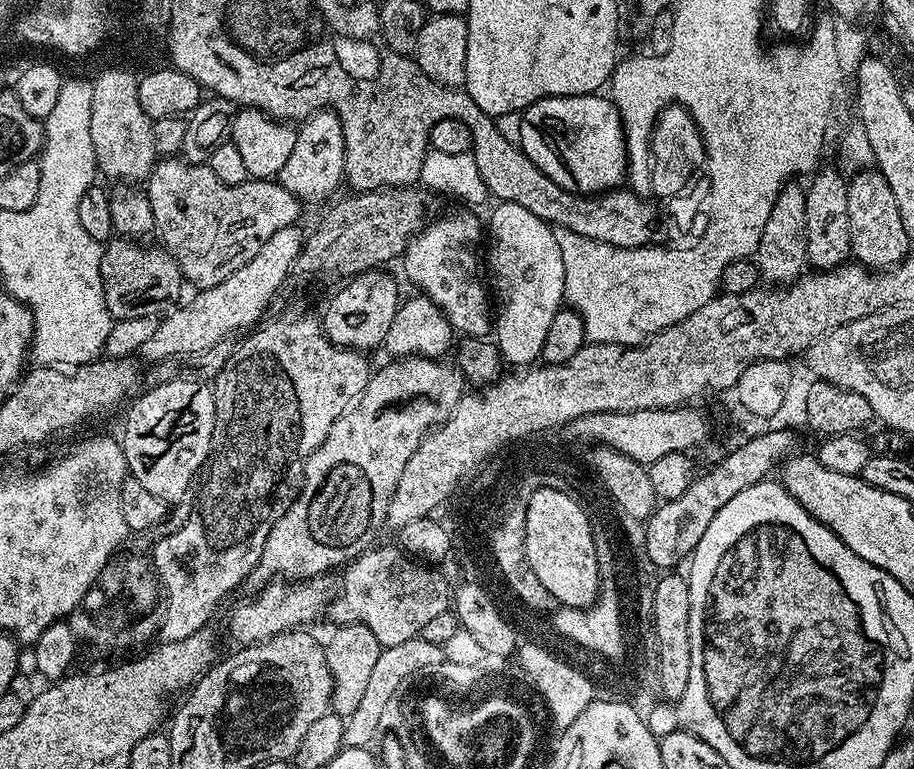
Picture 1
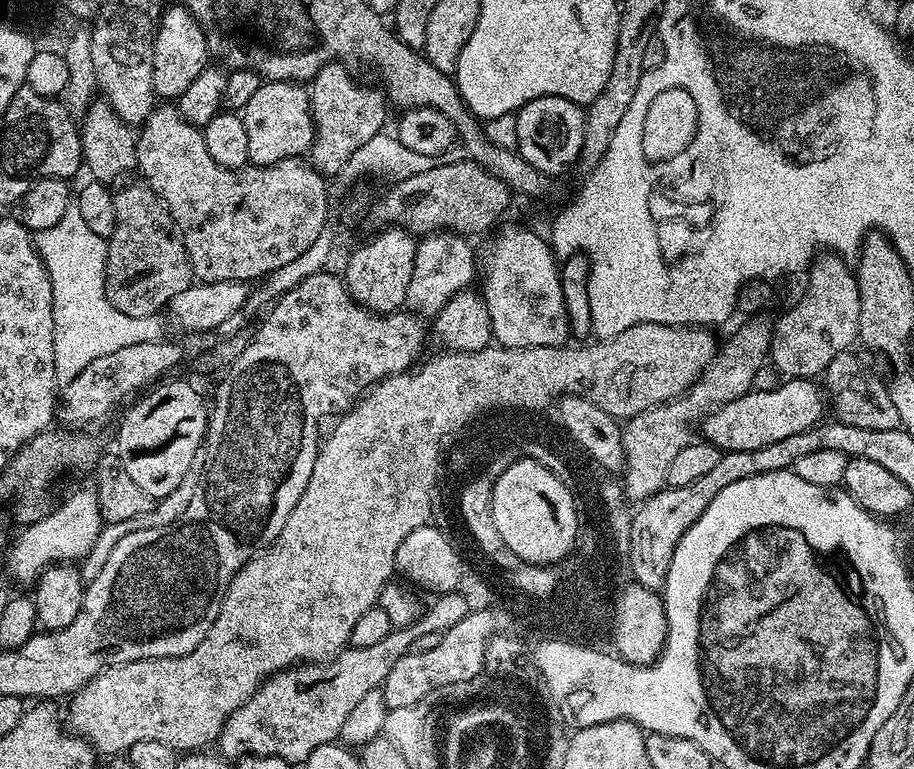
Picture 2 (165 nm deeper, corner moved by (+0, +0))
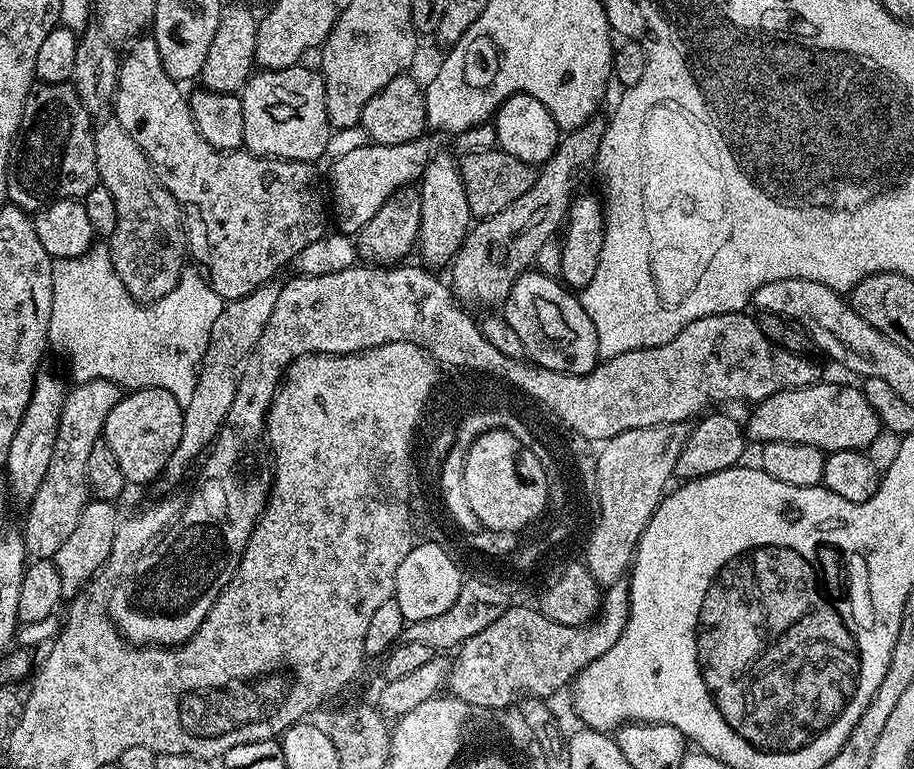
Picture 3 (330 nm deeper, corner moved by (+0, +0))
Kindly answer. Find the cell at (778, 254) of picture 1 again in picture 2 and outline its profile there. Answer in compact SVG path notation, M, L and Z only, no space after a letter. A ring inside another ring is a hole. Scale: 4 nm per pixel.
M756 314L745 319L748 321L725 344L723 341L717 347L715 358L706 366L706 370L700 377L689 386L687 392L683 392L678 399L659 404L650 410L642 410L637 416L627 417L622 428L624 433L622 487L623 493L629 501L643 502L665 487L668 483L668 471L673 459L694 439L692 431L695 428L697 431L698 425L716 408L721 408L726 402L734 402L738 398L745 396L747 392L753 391L755 375L758 374L760 368L765 367L771 351L773 321L771 319L767 320L766 317L767 315L764 314Z

